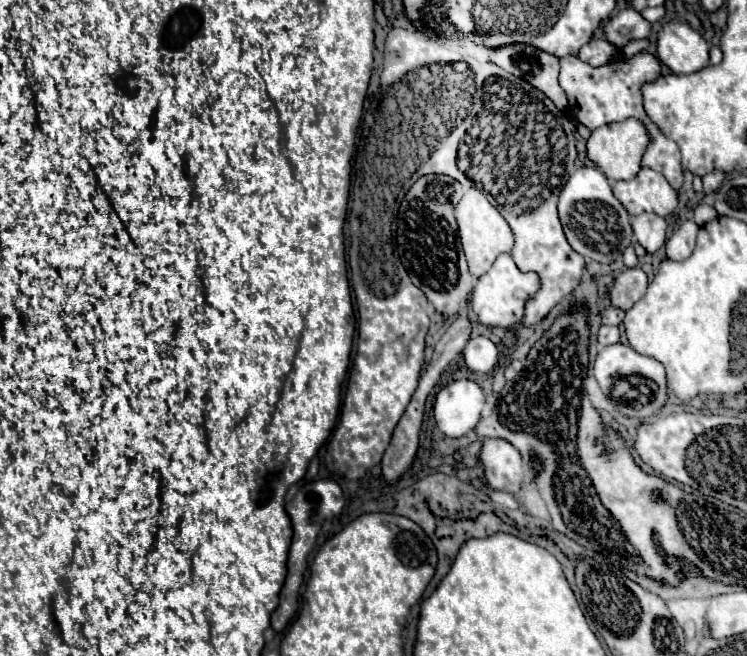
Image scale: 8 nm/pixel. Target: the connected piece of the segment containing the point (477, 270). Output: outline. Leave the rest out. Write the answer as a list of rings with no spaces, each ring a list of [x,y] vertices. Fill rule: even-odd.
[[[476,188],[466,190],[460,204],[456,206],[456,220],[458,220],[458,230],[460,230],[460,242],[462,242],[470,272],[474,276],[486,274],[500,254],[512,250],[514,234],[508,222],[502,218],[502,214],[488,202],[488,198],[480,190]]]

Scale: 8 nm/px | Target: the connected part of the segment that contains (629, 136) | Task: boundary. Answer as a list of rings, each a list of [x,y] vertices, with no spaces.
[[[628,118],[624,122],[606,124],[606,126],[600,126],[598,130],[594,130],[586,142],[586,148],[588,148],[588,158],[610,180],[630,180],[640,170],[640,160],[642,160],[642,154],[644,154],[648,142],[650,142],[650,136],[648,136],[646,128],[636,118]]]

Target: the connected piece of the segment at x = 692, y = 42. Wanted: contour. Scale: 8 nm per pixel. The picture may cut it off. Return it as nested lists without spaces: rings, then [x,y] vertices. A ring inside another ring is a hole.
[[[670,20],[662,24],[656,42],[658,58],[674,74],[692,74],[708,66],[706,40],[682,20]]]

